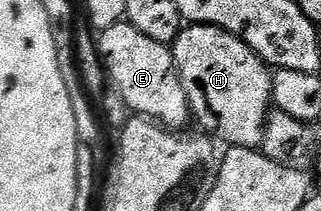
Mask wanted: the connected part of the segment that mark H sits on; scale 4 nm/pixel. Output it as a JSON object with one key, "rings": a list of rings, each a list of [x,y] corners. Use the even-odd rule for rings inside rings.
{"rings":[[[188,24],[176,39],[173,46],[175,55],[175,67],[179,70],[179,78],[185,87],[185,95],[187,96],[187,105],[191,108],[191,116],[197,122],[200,121],[202,128],[206,130],[212,138],[218,139],[220,142],[228,141],[228,146],[236,149],[259,149],[263,144],[263,129],[267,126],[267,115],[272,108],[273,102],[271,99],[271,79],[273,76],[272,70],[264,63],[259,56],[250,49],[245,42],[237,39],[232,33],[227,33],[224,29],[218,29],[216,25],[192,25]]]}

